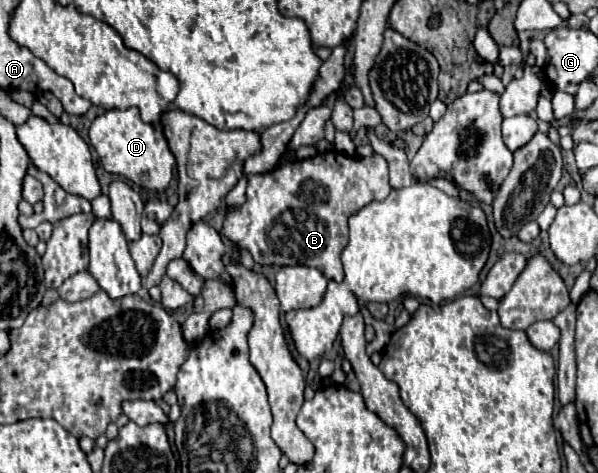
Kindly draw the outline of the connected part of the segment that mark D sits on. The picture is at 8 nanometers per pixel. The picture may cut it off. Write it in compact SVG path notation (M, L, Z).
M137 108L127 110L107 110L99 114L89 128L89 140L95 152L99 154L101 166L111 172L119 174L137 186L143 186L147 190L165 190L165 186L171 180L175 158L169 150L169 144L163 136L161 128L153 128L151 124L145 124L139 116Z

